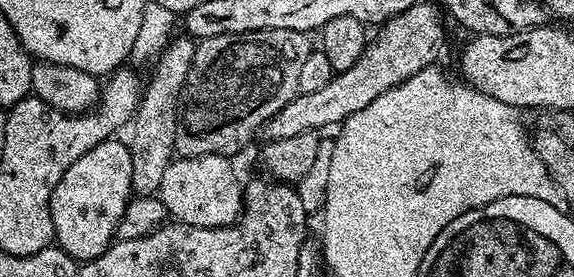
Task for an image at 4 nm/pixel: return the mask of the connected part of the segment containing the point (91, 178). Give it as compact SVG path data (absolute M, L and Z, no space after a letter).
M119 137L98 143L89 153L77 157L53 190L51 217L55 226L54 242L76 261L98 259L111 246L121 217L133 198L133 157L130 146Z

